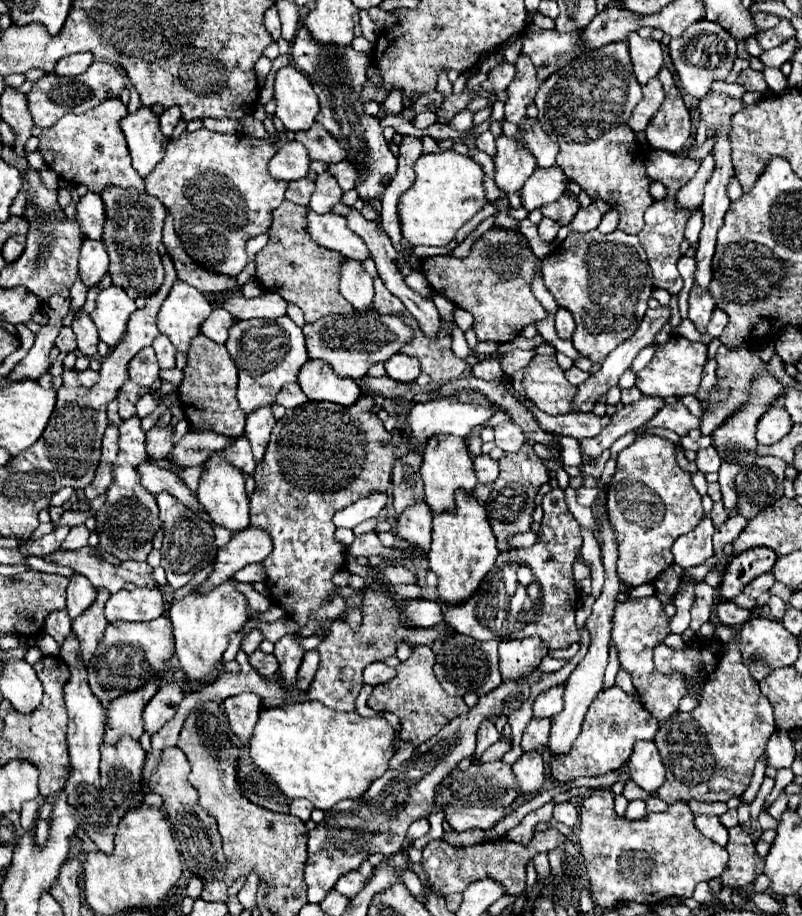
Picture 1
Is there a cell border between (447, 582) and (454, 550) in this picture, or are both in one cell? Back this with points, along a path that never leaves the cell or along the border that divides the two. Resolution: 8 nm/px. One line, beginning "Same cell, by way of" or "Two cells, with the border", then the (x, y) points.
Same cell, by way of (449, 566)

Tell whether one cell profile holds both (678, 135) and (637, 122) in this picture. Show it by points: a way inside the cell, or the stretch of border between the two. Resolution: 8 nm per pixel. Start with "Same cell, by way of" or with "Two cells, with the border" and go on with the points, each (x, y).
Two cells, with the border (643, 135), (650, 120), (658, 113), (666, 99), (666, 93), (658, 77)

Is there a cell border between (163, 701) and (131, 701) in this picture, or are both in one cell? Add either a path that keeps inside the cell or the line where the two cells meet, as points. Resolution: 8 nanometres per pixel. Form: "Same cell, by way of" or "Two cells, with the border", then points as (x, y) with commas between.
Two cells, with the border (145, 731), (143, 721), (144, 708), (152, 699), (152, 696), (156, 695), (161, 686)

